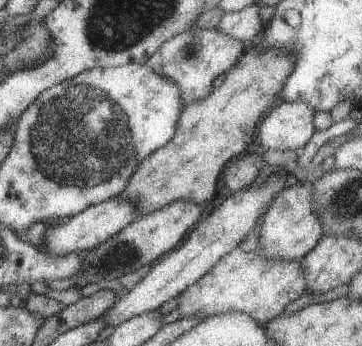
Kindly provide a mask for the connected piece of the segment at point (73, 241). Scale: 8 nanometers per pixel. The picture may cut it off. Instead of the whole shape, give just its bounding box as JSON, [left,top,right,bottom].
[42,196,140,256]

